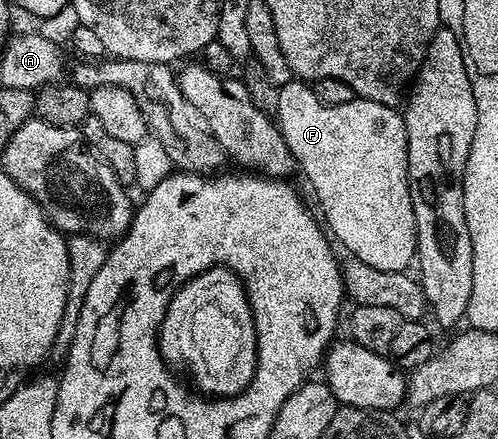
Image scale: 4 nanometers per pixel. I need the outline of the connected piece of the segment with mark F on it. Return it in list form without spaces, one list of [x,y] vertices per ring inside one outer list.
[[[295,78],[278,89],[276,123],[284,134],[284,142],[288,142],[288,150],[292,150],[297,171],[306,175],[322,207],[321,219],[329,235],[335,241],[338,239],[355,260],[368,262],[368,266],[376,266],[378,270],[407,271],[415,259],[418,243],[416,218],[406,191],[406,121],[403,113],[389,104],[361,98],[344,106],[321,104],[313,87]]]

